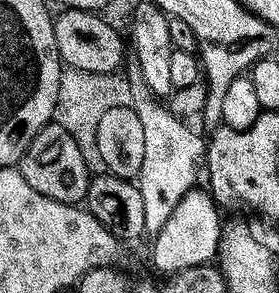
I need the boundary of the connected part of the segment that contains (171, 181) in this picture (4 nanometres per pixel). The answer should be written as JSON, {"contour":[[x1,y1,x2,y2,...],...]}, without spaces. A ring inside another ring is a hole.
{"contour":[[130,64,126,70,133,79,135,111,143,130,143,160,135,184,143,200,143,217,146,232,156,233,175,209,183,195,196,186,197,167,207,152,204,136,197,135,182,118,175,116,147,87,140,67]]}

